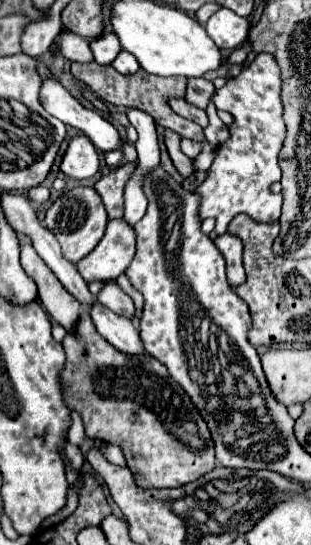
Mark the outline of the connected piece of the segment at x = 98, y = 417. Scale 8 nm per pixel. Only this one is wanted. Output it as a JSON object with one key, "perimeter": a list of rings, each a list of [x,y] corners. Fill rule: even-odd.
{"perimeter":[[[85,309],[75,323],[73,333],[67,333],[67,337],[63,339],[63,347],[67,353],[67,365],[61,377],[67,385],[67,405],[81,415],[87,437],[115,443],[123,449],[127,467],[131,469],[139,487],[179,487],[179,481],[195,481],[215,467],[215,447],[205,421],[201,419],[187,393],[175,381],[171,381],[165,365],[161,365],[155,357],[127,357],[119,353],[97,333]]]}

